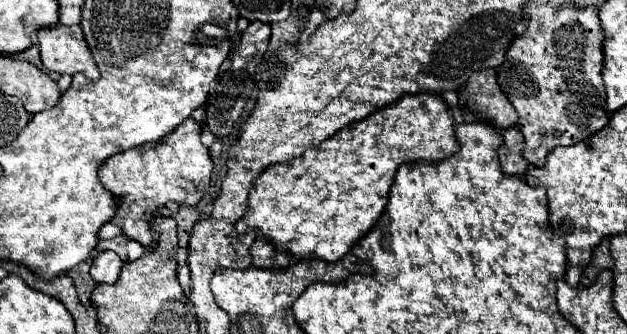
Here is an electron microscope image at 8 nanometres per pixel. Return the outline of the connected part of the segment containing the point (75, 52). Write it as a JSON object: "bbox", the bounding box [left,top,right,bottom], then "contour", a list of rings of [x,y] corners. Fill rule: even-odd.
{"bbox":[37,23,99,81],"contour":[[[57,23],[51,27],[41,27],[37,39],[41,61],[49,71],[55,71],[59,75],[83,73],[91,81],[99,79],[99,69],[91,57],[79,25],[67,27]]]}

